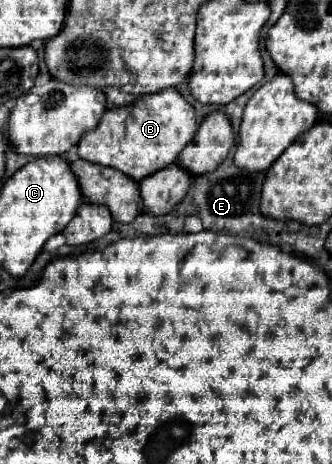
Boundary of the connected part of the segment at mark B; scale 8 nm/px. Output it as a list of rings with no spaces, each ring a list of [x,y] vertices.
[[[169,87],[161,93],[139,97],[133,105],[109,109],[101,123],[93,131],[85,133],[85,137],[81,137],[77,153],[85,161],[119,169],[133,181],[141,181],[143,177],[175,163],[177,155],[193,139],[195,131],[197,117],[193,107],[181,97],[177,89]]]

